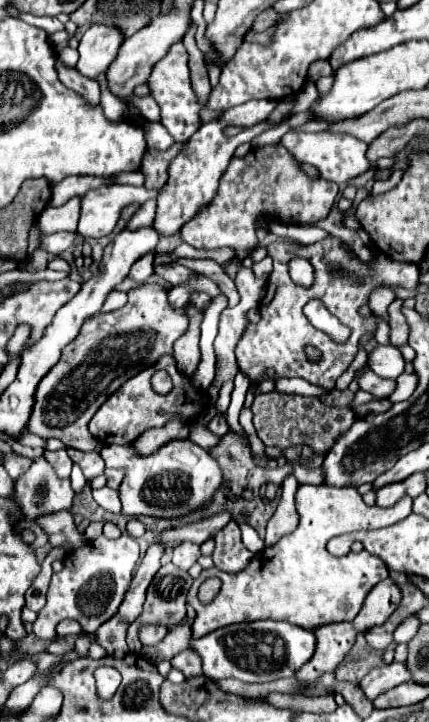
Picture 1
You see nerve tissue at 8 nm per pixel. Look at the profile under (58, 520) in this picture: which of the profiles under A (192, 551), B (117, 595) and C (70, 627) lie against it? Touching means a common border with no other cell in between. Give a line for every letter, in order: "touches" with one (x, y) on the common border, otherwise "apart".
A: apart
B: touches (76, 548)
C: apart

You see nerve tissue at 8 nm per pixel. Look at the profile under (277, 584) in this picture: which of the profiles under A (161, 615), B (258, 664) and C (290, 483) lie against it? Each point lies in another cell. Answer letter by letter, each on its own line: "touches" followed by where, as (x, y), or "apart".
A: touches (188, 590)
B: touches (255, 621)
C: touches (297, 518)

